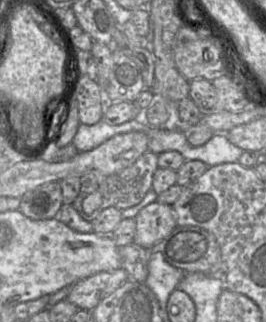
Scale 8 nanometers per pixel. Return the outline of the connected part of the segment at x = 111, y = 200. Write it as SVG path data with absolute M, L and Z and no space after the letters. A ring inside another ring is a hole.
M148 150L131 166L123 169L118 173L104 175L99 171L89 171L81 176L80 191L72 205L82 216L82 218L89 222L96 219L102 213L102 211L108 207L115 207L120 210L133 207L139 204L144 199L149 190L152 189L153 176L157 169L158 154ZM94 191L99 191L102 194L103 202L96 211L88 215L84 213L82 209L82 201L88 194Z

